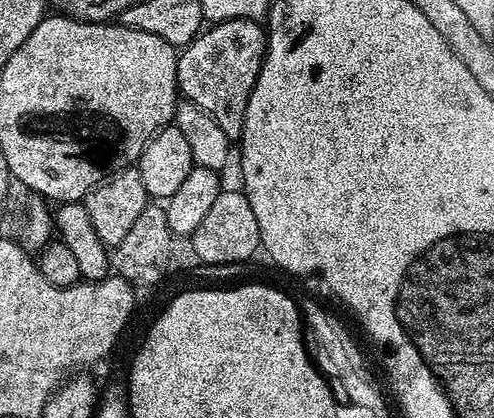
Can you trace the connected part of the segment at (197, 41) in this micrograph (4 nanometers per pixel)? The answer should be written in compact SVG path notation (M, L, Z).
M232 18L203 28L178 55L178 88L187 101L199 105L216 119L220 131L232 139L241 138L252 87L266 58L267 30L257 20Z

